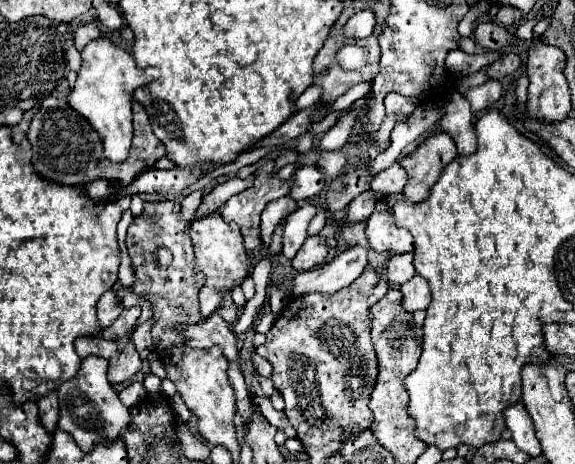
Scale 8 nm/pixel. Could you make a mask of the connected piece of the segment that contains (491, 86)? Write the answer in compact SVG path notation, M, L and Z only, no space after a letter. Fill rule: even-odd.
M486 80L482 86L476 86L476 88L470 88L464 96L468 98L470 106L472 106L472 114L474 114L474 122L476 122L476 116L480 114L480 110L488 110L490 106L494 106L498 102L502 94L502 86L498 80Z

